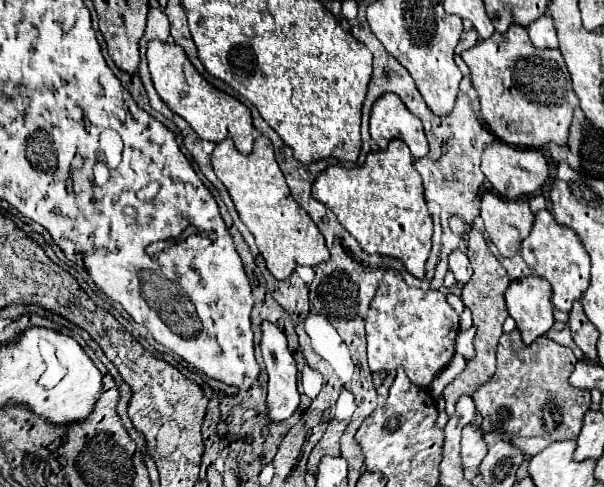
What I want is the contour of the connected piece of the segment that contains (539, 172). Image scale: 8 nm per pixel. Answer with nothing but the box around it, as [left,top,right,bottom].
[481,139,549,199]

